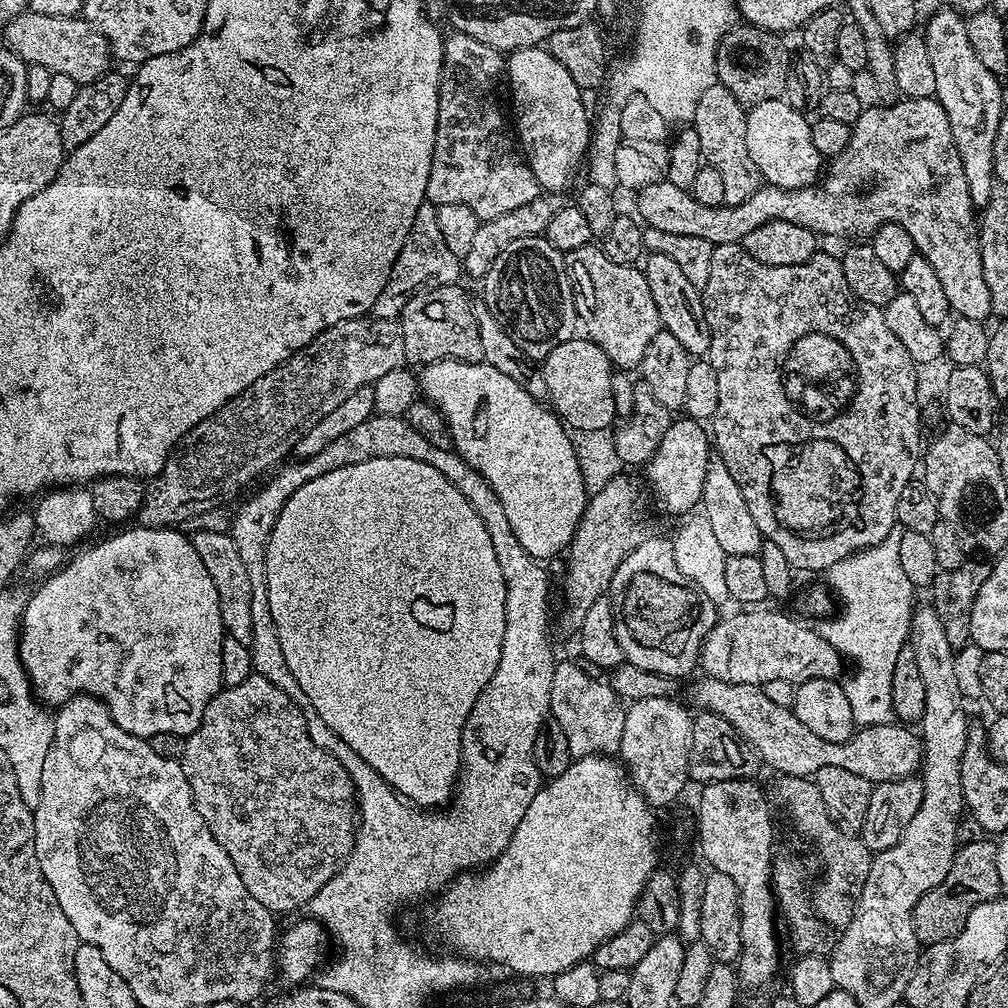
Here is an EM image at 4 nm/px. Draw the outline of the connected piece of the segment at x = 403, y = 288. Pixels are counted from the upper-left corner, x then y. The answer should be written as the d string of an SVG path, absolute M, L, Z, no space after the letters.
M424 203L418 206L418 214L414 218L414 226L410 226L410 234L398 250L398 258L390 270L390 278L386 286L382 286L382 294L374 302L371 315L387 320L395 320L417 292L455 284L462 276L462 260L451 252L450 246L442 239L442 230L438 226L437 205Z

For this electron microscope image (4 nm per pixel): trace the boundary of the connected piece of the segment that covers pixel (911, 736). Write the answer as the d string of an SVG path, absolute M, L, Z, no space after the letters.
M701 675L700 680L693 679L688 688L687 703L693 709L700 712L713 712L718 718L726 718L730 726L740 735L740 739L756 753L759 763L768 768L773 768L780 776L815 777L822 766L839 766L841 770L850 770L850 774L858 774L858 778L871 780L873 785L881 784L887 780L900 780L903 776L913 775L920 767L922 759L922 741L911 727L900 722L891 724L869 724L857 727L856 731L846 742L826 742L826 738L818 738L808 729L804 723L798 722L798 718L792 712L791 707L778 706L772 699L766 698L766 694L760 686L754 684L739 684L729 680L719 680L713 676Z

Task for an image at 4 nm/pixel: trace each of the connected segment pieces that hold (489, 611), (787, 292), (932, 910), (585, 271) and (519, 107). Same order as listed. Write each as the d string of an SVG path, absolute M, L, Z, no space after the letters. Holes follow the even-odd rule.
M370 458L366 462L358 462L354 466L346 466L345 468L339 468L334 470L330 474L322 474L322 478L314 478L310 482L306 482L306 486L302 486L298 490L294 490L294 494L290 494L290 498L282 506L282 514L278 514L278 522L274 522L274 530L270 530L270 542L266 546L266 590L268 591L268 597L270 598L270 618L274 622L276 627L276 633L278 634L278 642L282 646L282 654L286 654L286 666L290 666L290 674L294 674L296 679L296 687L299 692L306 694L306 698L310 698L312 703L311 711L315 713L317 710L330 710L330 706L342 706L342 700L344 698L344 692L352 692L354 696L354 706L360 706L360 702L372 702L372 698L378 698L378 690L380 690L380 698L384 698L384 702L390 702L390 710L400 708L402 704L402 736L396 734L396 746L388 744L388 746L358 746L364 754L358 754L358 758L362 758L362 762L366 762L371 768L373 768L380 777L388 783L388 785L400 796L403 796L405 800L411 802L417 808L423 808L425 810L436 810L441 806L447 805L451 801L454 795L454 789L456 787L457 779L460 775L460 734L462 731L461 725L456 724L420 724L420 720L448 720L452 716L452 708L464 708L465 713L470 713L474 710L474 702L482 694L482 690L486 690L486 686L490 682L490 678L494 678L494 670L498 670L498 658L502 658L502 638L506 634L506 578L502 578L502 569L498 566L498 557L494 554L494 542L490 542L490 534L486 534L486 526L482 526L482 518L478 518L478 514L474 510L474 506L470 506L470 502L466 502L466 498L462 498L462 494L458 494L458 490L454 490L454 486L450 482L446 482L446 478L442 478L442 474L438 470L434 470L434 466L426 466L426 462L414 462L414 458ZM318 594L322 596L344 596L344 598L336 598L336 600L342 600L344 604L342 606L352 606L352 610L356 608L362 616L362 622L366 622L366 628L364 632L358 636L358 650L354 650L354 658L348 660L348 672L336 672L332 674L332 678L336 678L338 684L322 684L322 672L318 670L316 672L316 666L314 666L314 672L310 672L310 656L304 658L302 652L310 654L310 646L304 642L304 650L302 650L302 642L298 642L298 633L296 633L296 626L286 626L282 622L282 610L288 606L288 608L296 608L297 606L318 606Z
M718 244L713 247L710 254L710 278L706 278L702 299L706 322L710 326L710 346L706 359L714 366L714 374L718 378L718 410L710 421L710 440L715 455L726 462L726 470L730 470L734 482L738 482L738 490L742 490L742 498L746 498L746 506L750 506L750 515L761 537L779 546L782 554L786 554L786 562L790 562L793 569L805 568L808 572L820 573L842 562L847 556L882 542L882 538L886 538L886 534L897 527L898 494L902 494L903 488L913 483L915 476L912 475L915 472L917 475L922 460L920 408L916 405L918 366L910 354L906 354L906 346L902 346L902 342L894 338L890 326L886 326L884 309L857 300L850 286L846 286L846 274L842 274L839 259L824 250L816 251L806 262L794 266L766 266L750 258L750 254L740 244ZM778 360L798 360L802 366L800 376L796 376L798 384L802 386L802 404L796 410L792 404L788 404L780 388Z
M991 839L988 840L961 843L954 854L954 862L950 862L946 878L942 878L942 882L938 882L934 890L926 890L926 894L918 898L912 911L912 921L914 934L920 939L921 945L937 944L954 938L954 934L962 930L966 918L970 918L970 910L974 910L974 906L997 899L1001 895L996 846Z
M595 243L578 246L578 250L567 253L566 267L568 279L572 281L572 297L576 303L576 314L579 323L586 331L587 339L602 346L602 354L610 358L610 362L620 370L639 369L642 358L646 354L646 346L650 346L650 338L662 331L658 306L654 306L654 294L650 294L650 286L646 282L643 271L631 264L610 262L603 247Z
M537 46L534 48L520 48L518 51L511 53L506 60L506 84L512 87L512 104L516 107L516 124L514 120L514 132L518 137L519 143L522 145L523 155L526 157L526 163L530 166L530 170L534 170L534 178L538 178L541 189L548 194L563 193L563 188L571 182L576 176L576 171L581 171L582 165L585 163L588 154L588 141L590 139L590 112L588 116L588 108L584 105L582 97L582 89L576 85L574 78L570 78L570 73L562 66L562 62L558 62L558 58L554 58L548 53L547 47Z

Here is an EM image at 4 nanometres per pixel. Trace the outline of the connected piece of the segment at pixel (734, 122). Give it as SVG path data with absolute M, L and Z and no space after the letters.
M719 82L710 86L710 90L698 98L698 110L694 110L690 127L698 134L700 154L705 164L712 164L718 174L722 174L722 183L726 189L725 204L741 204L746 198L762 187L762 177L758 166L750 159L750 150L746 150L746 118L745 105L726 86Z

